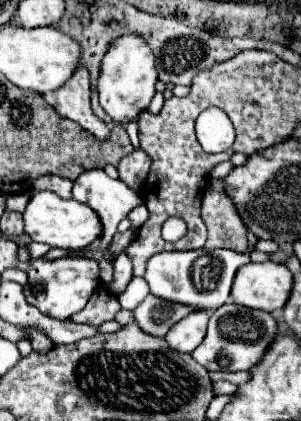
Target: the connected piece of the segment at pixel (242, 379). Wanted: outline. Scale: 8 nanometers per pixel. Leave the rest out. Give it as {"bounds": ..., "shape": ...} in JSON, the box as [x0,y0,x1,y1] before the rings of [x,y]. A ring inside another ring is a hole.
{"bounds":[210,371,250,385],"shape":[[[242,371],[242,373],[210,373],[210,379],[212,381],[218,381],[218,379],[226,379],[230,383],[236,383],[236,385],[242,385],[246,383],[246,379],[250,377],[248,371]]]}

